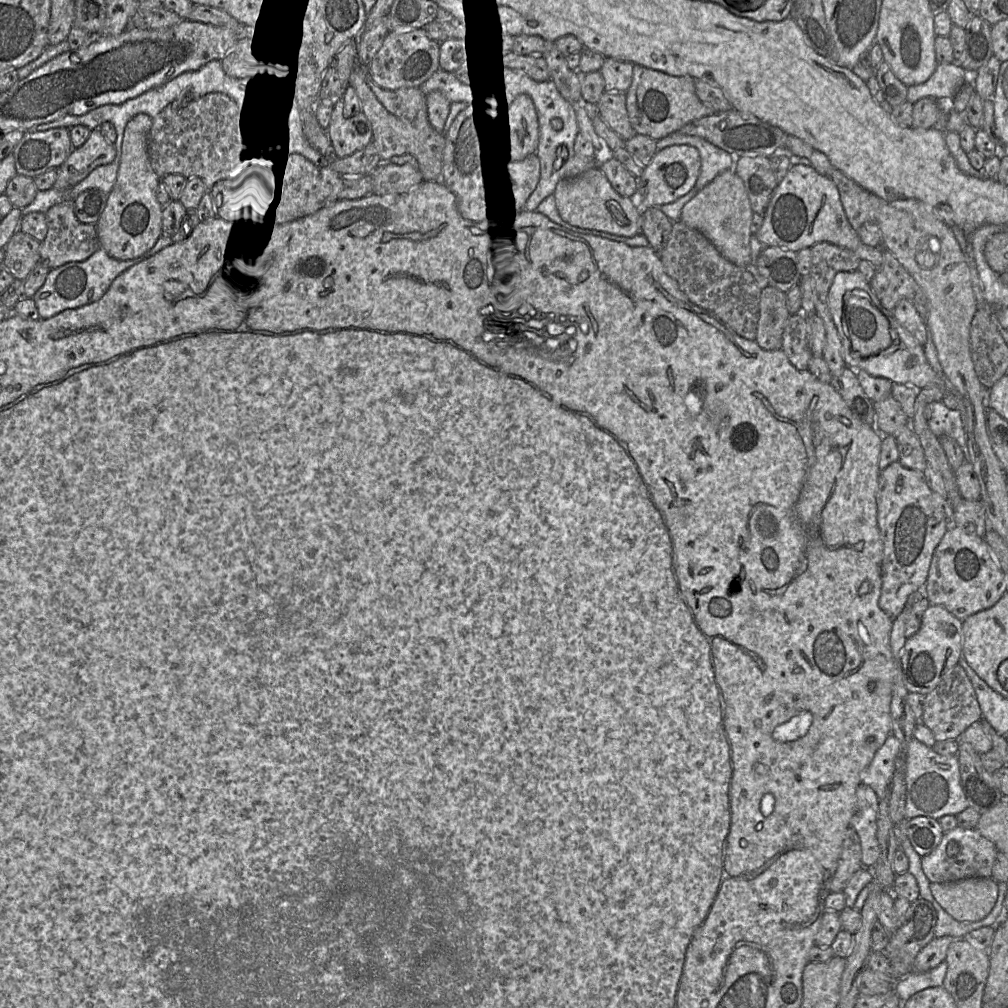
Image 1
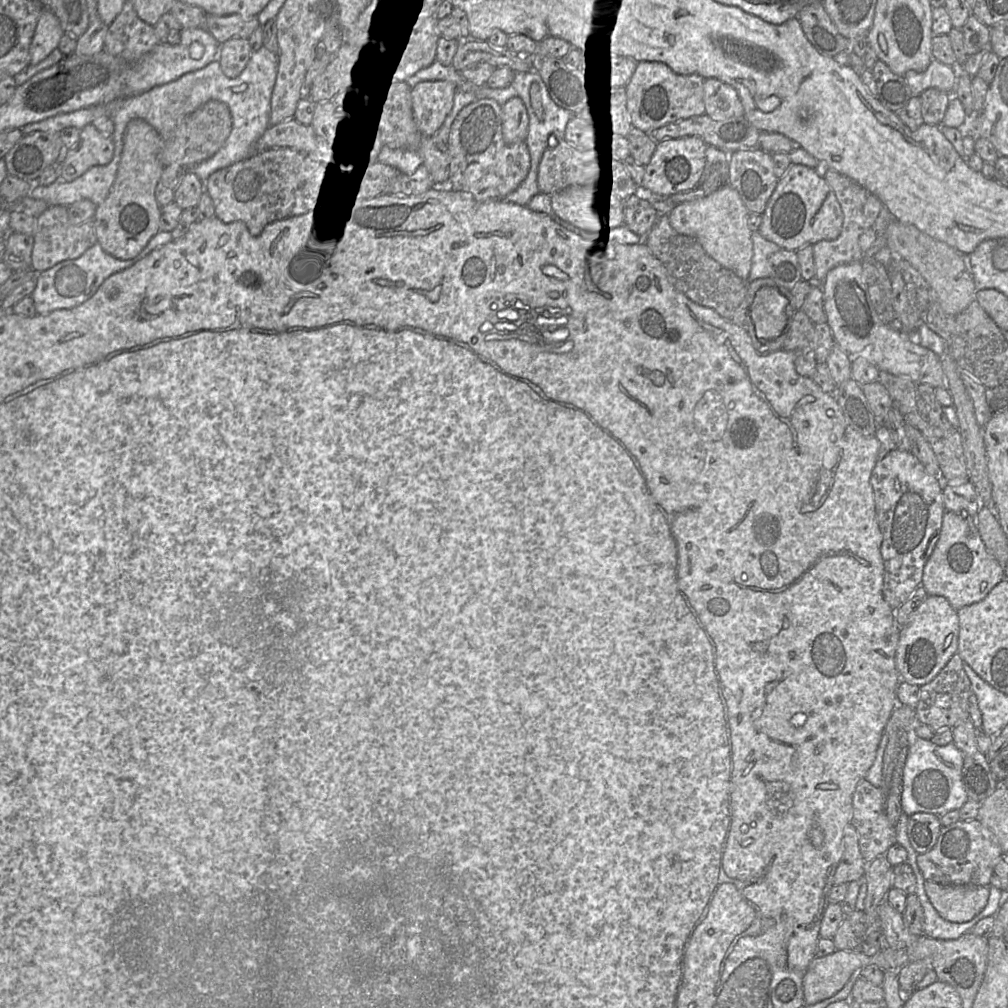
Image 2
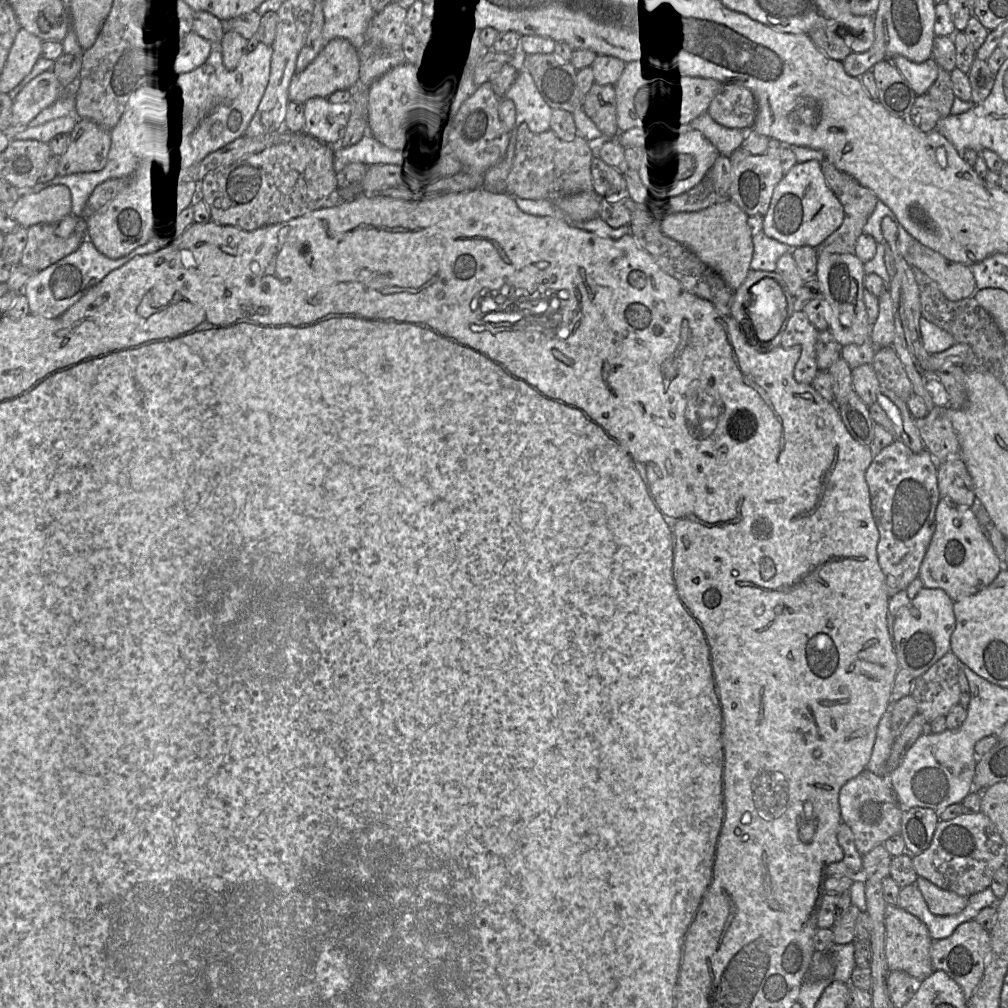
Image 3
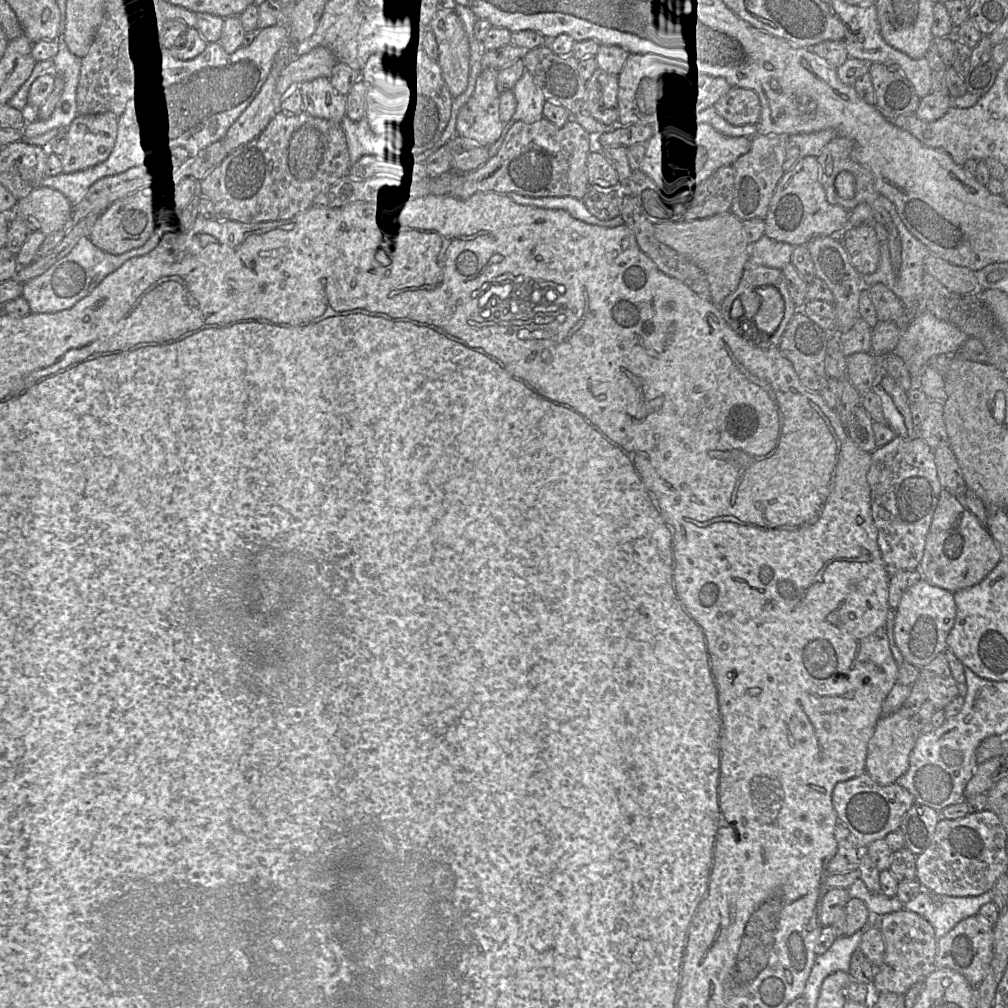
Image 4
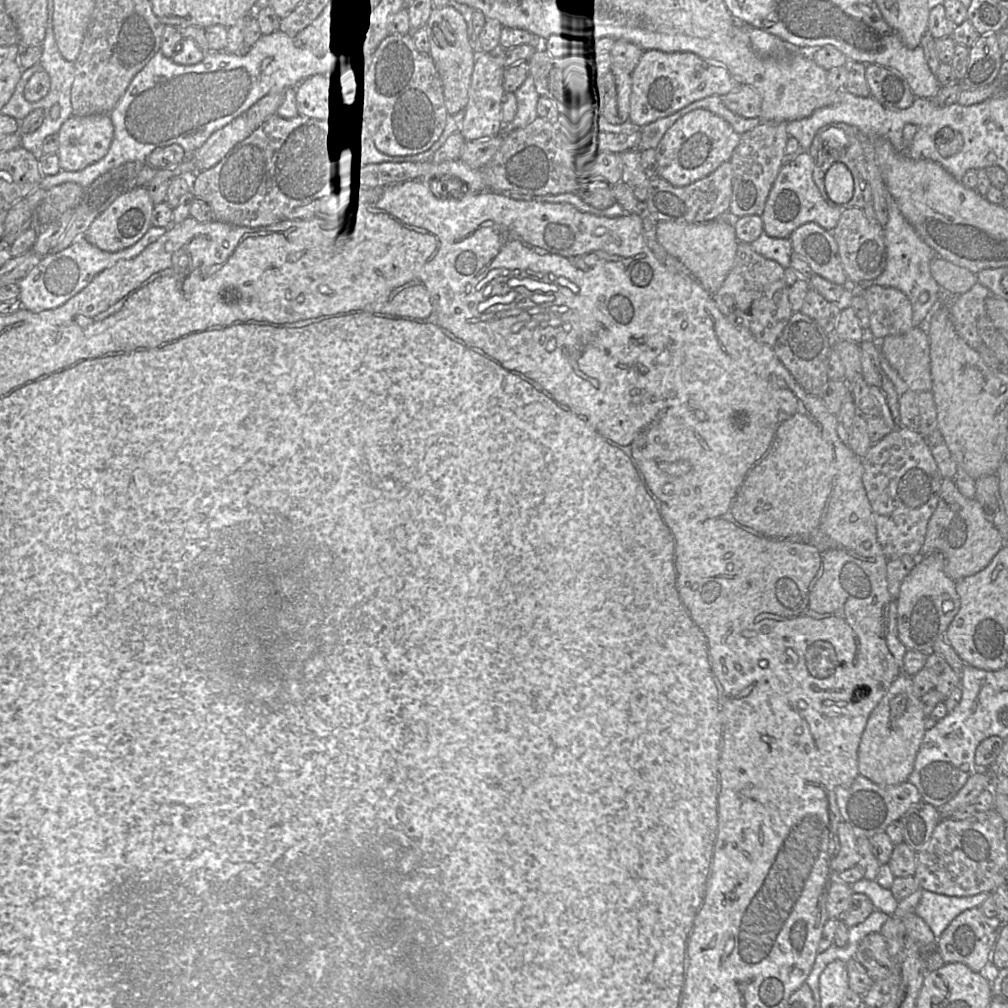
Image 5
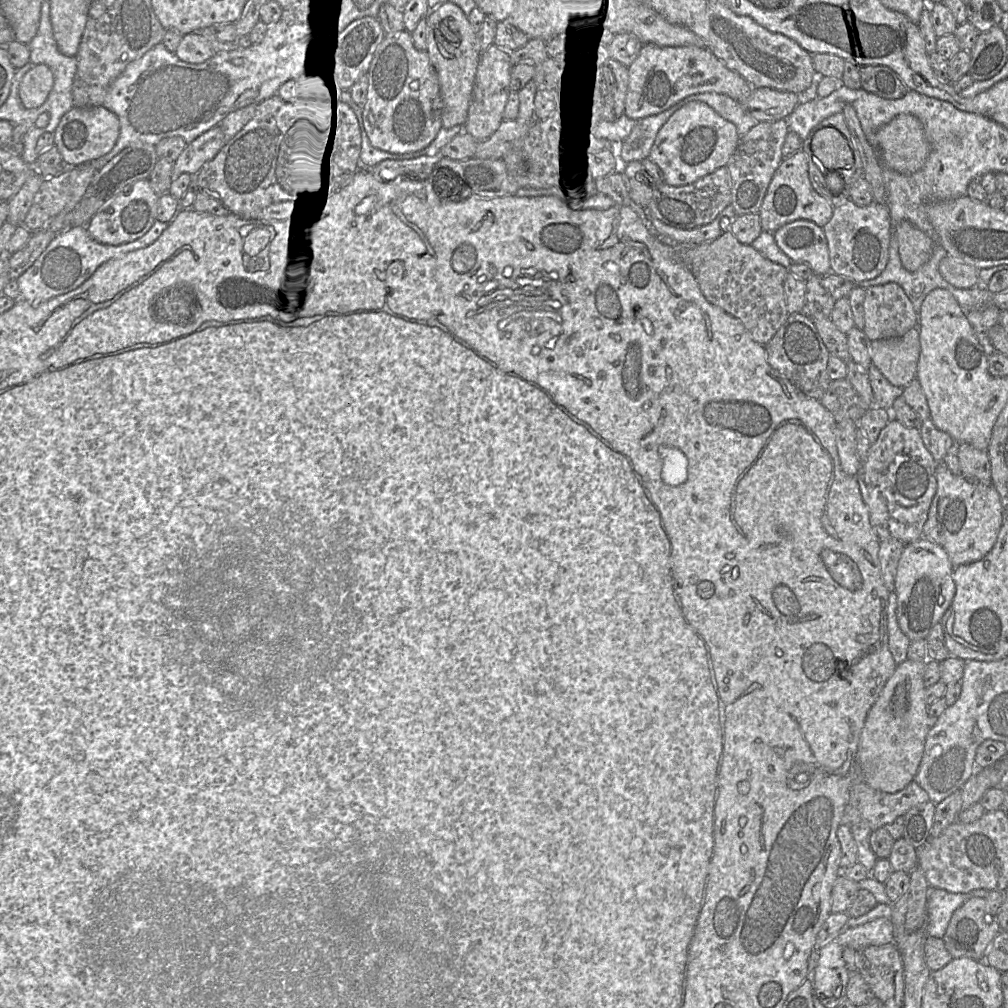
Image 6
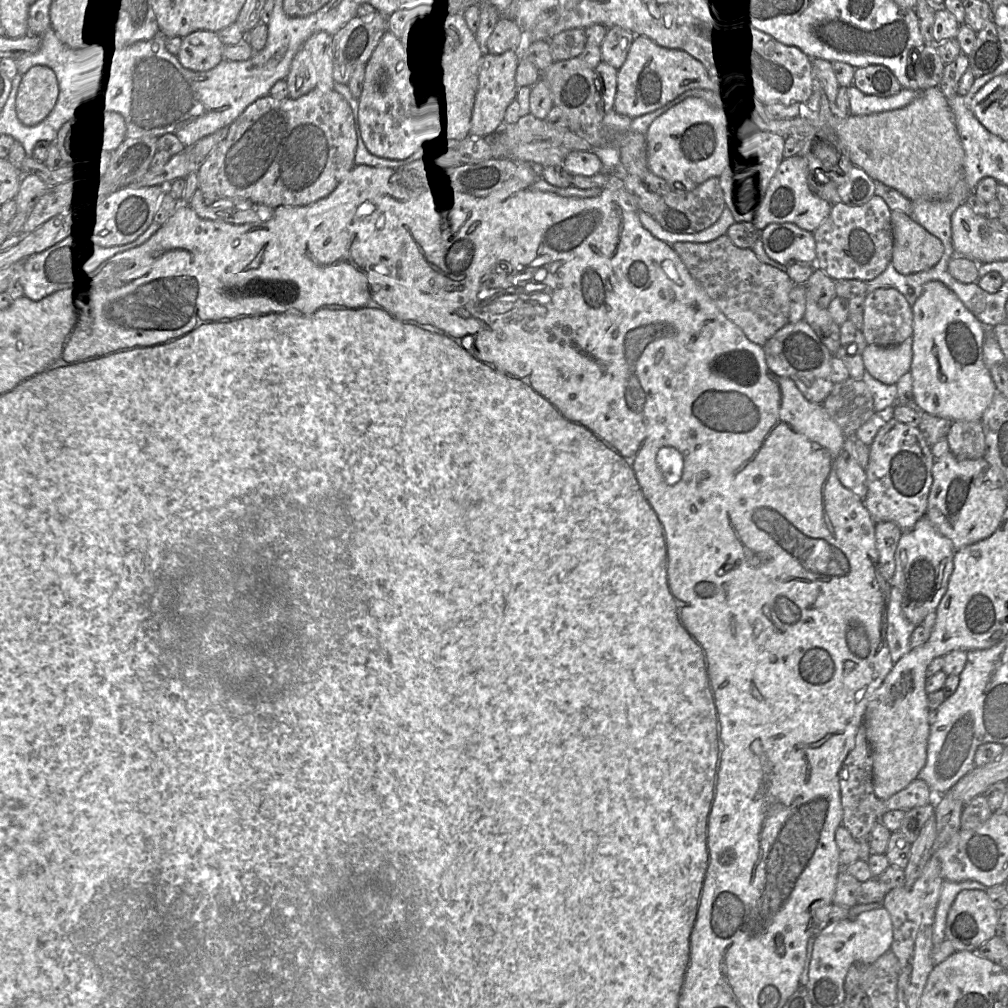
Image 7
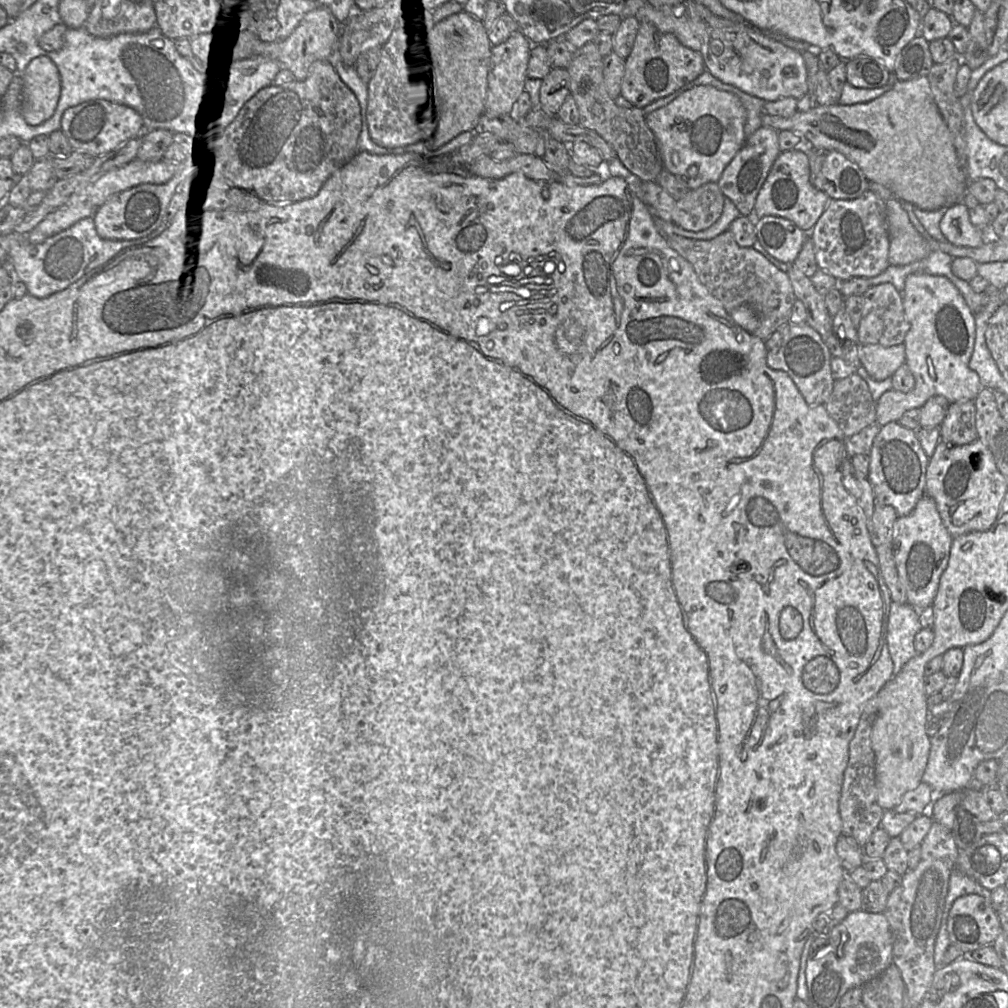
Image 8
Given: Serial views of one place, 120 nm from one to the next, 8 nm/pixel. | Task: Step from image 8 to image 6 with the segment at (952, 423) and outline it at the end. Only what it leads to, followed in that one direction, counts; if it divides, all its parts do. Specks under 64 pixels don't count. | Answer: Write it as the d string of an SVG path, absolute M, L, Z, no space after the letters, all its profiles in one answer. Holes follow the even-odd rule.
M966 443L956 445L962 476L982 484L993 484L988 450L977 449Z

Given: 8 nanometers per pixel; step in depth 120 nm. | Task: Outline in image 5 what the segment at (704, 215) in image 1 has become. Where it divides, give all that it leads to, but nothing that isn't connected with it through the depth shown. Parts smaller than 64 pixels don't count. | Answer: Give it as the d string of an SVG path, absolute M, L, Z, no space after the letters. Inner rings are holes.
M714 219L700 223L658 222L657 240L668 254L677 258L703 288L714 295L731 271L737 252L738 239L734 222Z

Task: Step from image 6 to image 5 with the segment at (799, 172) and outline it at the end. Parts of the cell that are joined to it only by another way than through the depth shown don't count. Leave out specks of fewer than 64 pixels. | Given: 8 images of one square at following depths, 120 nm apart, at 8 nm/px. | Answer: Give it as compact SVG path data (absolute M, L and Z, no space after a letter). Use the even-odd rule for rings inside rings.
M807 151L782 165L761 214L763 229L768 236L789 238L796 228L808 222L815 222L827 231L837 226L843 210L830 206L823 199L813 180L813 169L814 161Z

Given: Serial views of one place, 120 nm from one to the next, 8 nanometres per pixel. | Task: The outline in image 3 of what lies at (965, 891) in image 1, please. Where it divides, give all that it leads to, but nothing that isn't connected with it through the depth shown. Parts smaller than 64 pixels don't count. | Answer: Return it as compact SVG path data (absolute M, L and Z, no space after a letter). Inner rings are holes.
M918 876L916 885L922 892L930 911L939 916L960 913L968 903L968 897L942 889Z

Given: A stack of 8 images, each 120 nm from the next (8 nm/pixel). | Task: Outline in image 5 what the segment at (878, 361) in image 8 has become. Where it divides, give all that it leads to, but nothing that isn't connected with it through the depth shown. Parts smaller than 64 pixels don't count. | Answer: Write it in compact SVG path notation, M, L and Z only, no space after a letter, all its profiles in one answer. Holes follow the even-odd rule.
M925 325L902 335L887 336L879 342L879 348L910 390L931 392L930 344Z

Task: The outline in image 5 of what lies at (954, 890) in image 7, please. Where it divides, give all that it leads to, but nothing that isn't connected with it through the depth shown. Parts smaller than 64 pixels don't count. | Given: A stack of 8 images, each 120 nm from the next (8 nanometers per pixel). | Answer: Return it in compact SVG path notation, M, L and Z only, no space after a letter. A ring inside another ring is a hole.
M922 890L915 913L928 924L938 939L956 916L967 909L980 907L990 895L990 892L981 892L959 897Z

